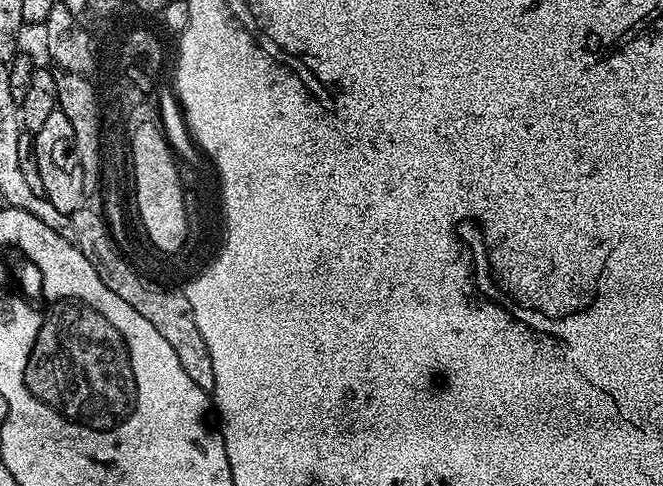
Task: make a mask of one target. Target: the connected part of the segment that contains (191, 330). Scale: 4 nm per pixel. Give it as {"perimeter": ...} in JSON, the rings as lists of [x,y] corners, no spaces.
{"perimeter":[[[92,206],[74,210],[70,216],[70,226],[74,226],[72,243],[78,250],[82,250],[90,266],[98,270],[98,278],[102,278],[102,282],[106,282],[106,286],[114,290],[118,298],[122,298],[122,302],[134,306],[134,310],[138,310],[146,322],[152,323],[154,330],[158,330],[158,334],[170,342],[174,354],[178,354],[182,370],[186,370],[186,374],[190,374],[190,378],[194,378],[194,382],[198,382],[204,392],[211,394],[214,390],[214,366],[210,362],[210,350],[206,350],[206,341],[198,331],[198,322],[194,322],[194,310],[190,310],[190,302],[184,297],[183,291],[160,286],[143,271],[135,272],[129,257],[116,247],[107,220],[97,209],[95,212]]]}

